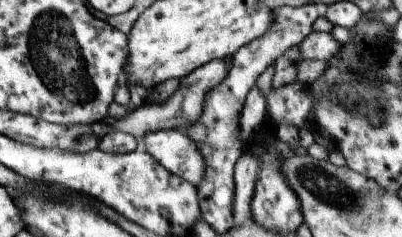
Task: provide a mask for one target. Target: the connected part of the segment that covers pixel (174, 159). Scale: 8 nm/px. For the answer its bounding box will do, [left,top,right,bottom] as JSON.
[142,129,206,187]

